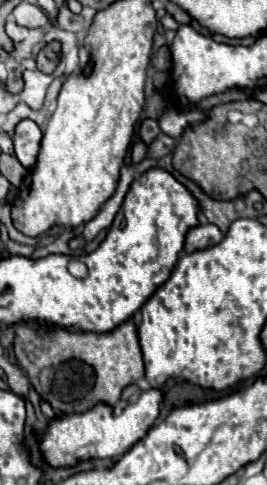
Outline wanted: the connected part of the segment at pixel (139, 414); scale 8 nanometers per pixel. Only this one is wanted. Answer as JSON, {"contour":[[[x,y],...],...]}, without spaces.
{"contour":[[[148,390],[140,394],[138,402],[128,404],[118,416],[112,416],[110,406],[98,404],[84,414],[72,414],[72,416],[62,416],[60,420],[52,420],[48,434],[40,442],[44,460],[50,466],[74,466],[76,460],[122,456],[150,430],[150,426],[158,418],[160,400],[162,400],[160,390]]]}

